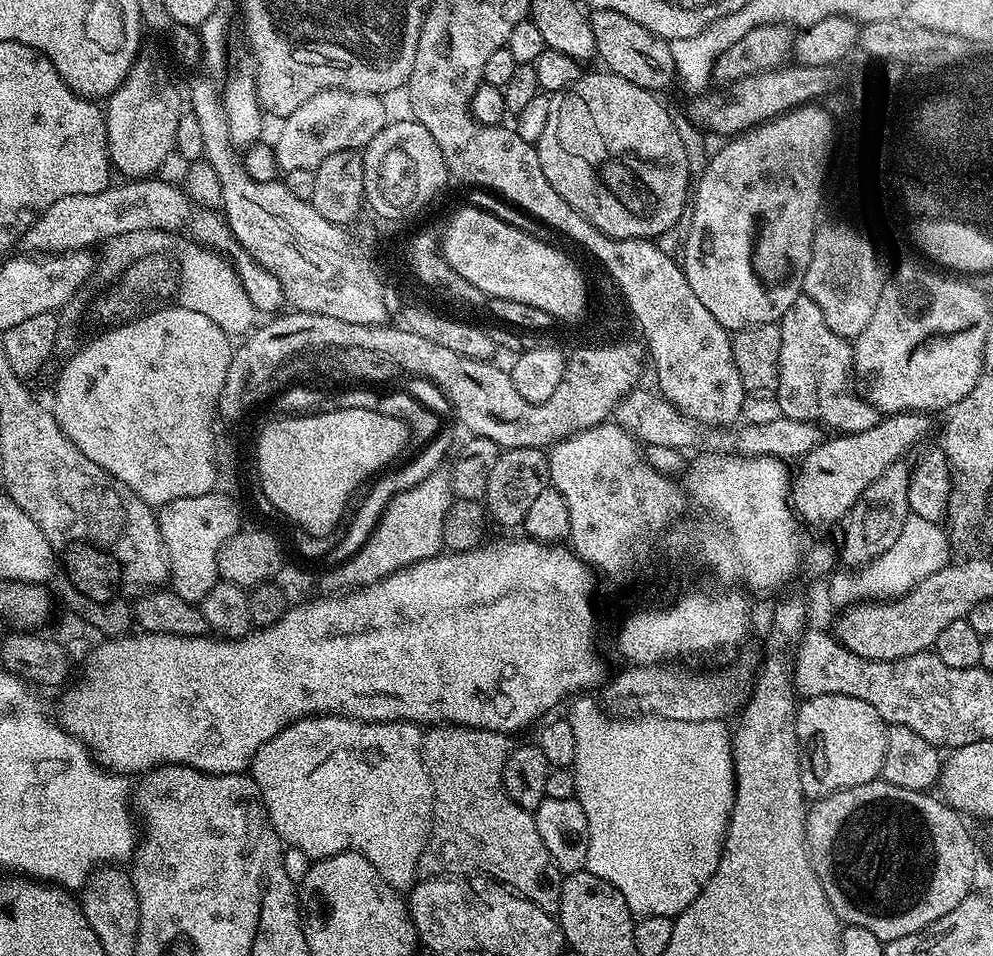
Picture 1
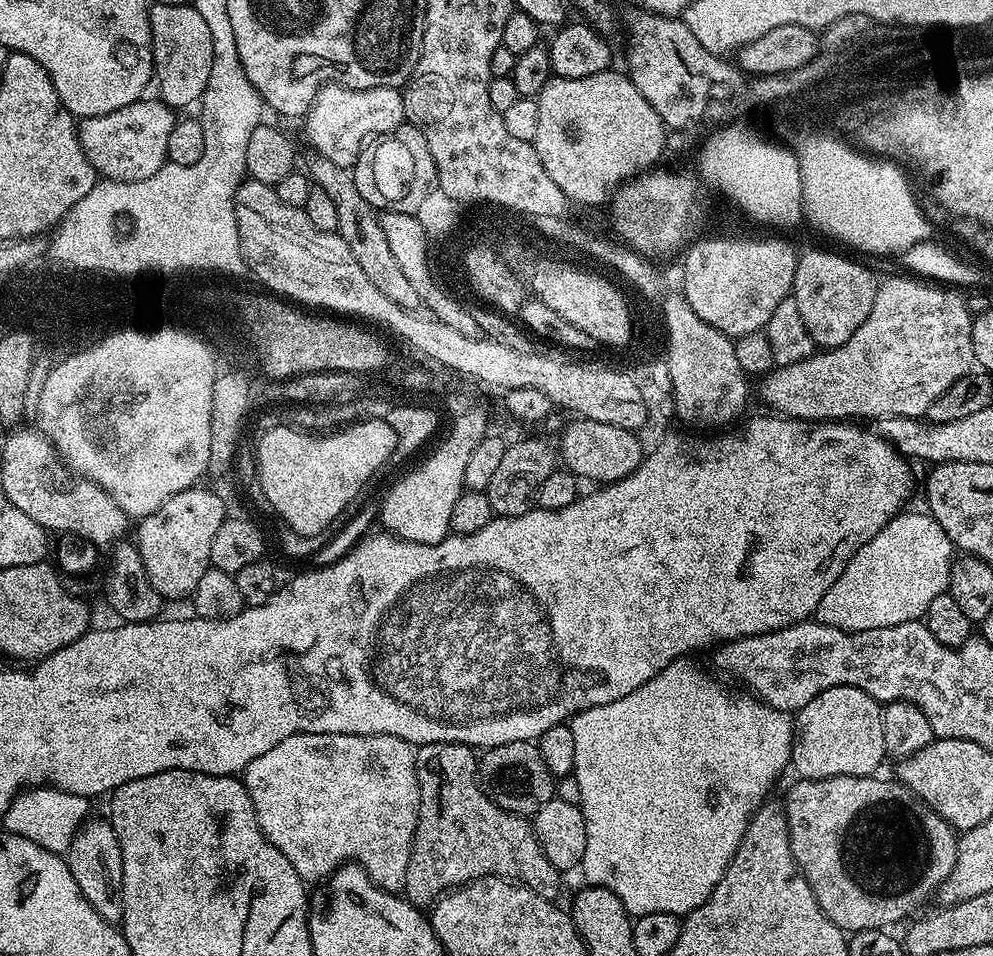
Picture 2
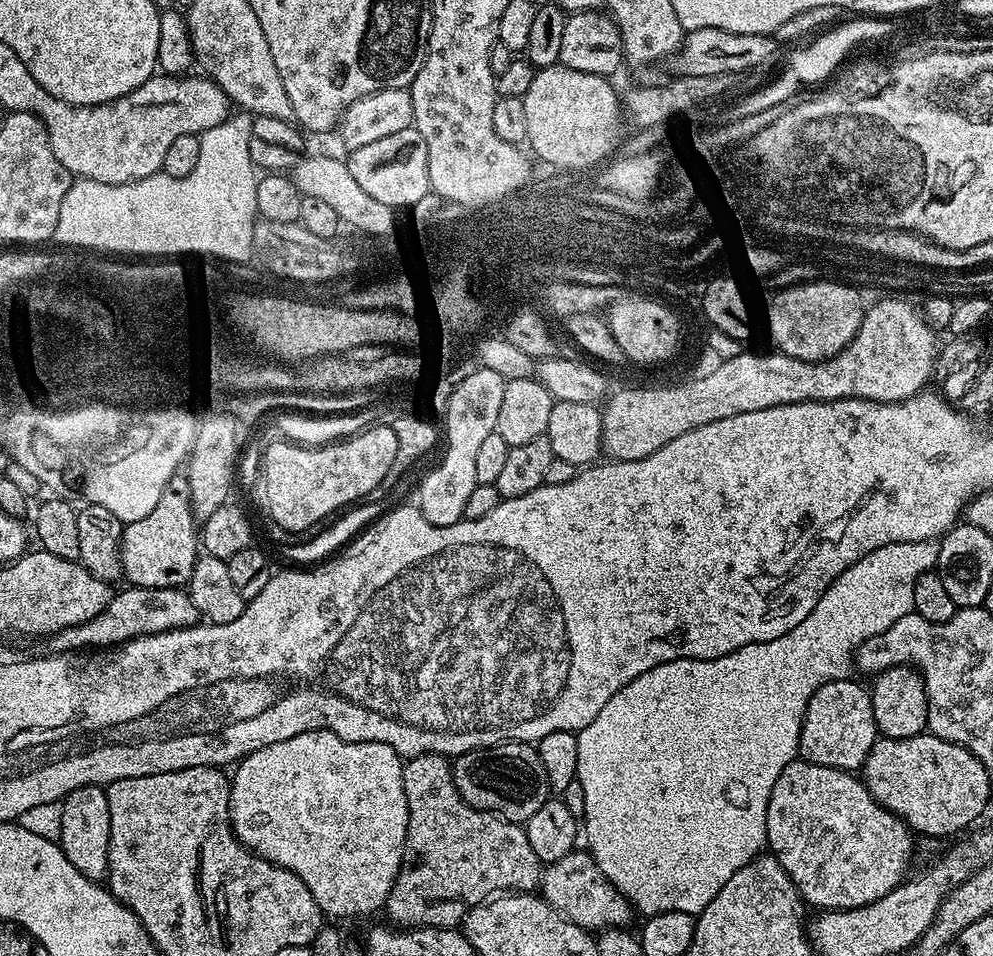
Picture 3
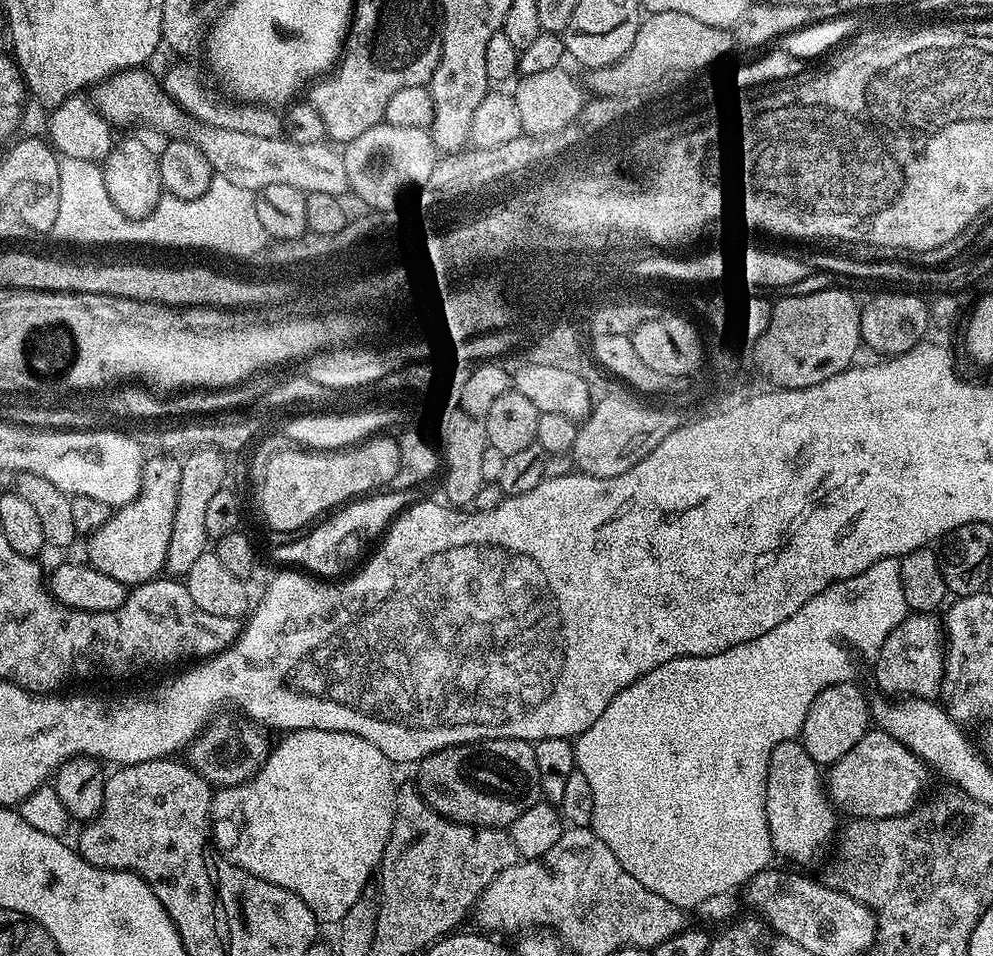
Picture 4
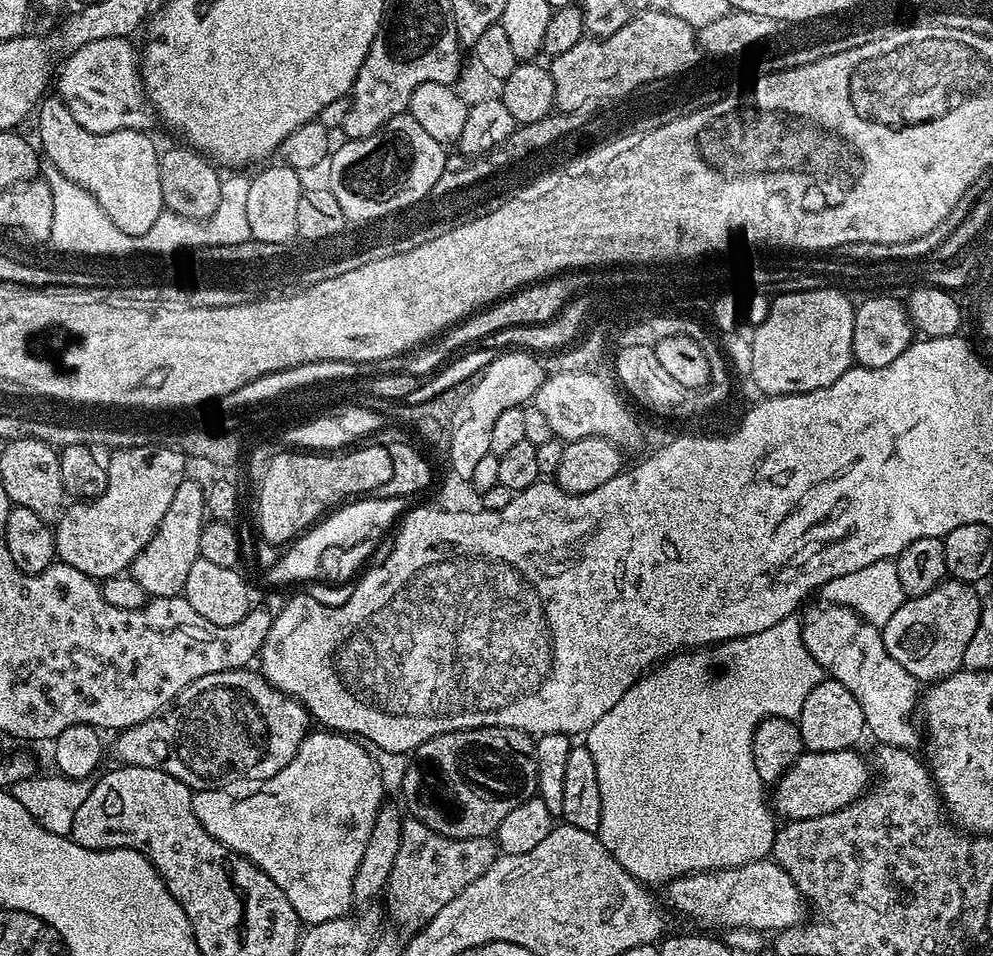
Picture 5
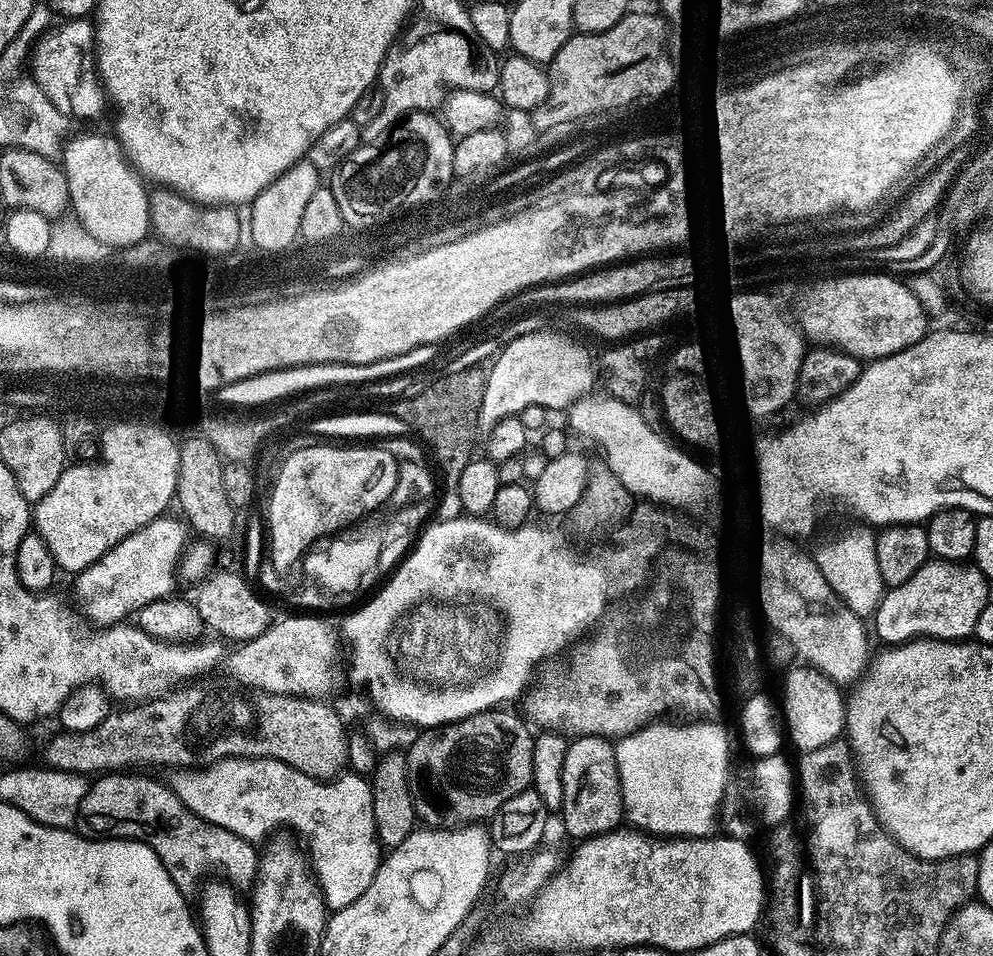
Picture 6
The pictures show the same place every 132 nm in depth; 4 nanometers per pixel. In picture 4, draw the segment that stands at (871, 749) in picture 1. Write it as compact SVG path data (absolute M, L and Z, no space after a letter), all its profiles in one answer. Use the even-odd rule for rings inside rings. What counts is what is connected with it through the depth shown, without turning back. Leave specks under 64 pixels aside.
M856 682L835 684L822 690L814 698L814 706L810 706L810 714L806 714L804 728L800 731L799 739L804 745L806 754L814 758L821 766L830 766L842 758L849 750L858 746L861 738L868 733L870 727L870 700L864 697L862 689Z

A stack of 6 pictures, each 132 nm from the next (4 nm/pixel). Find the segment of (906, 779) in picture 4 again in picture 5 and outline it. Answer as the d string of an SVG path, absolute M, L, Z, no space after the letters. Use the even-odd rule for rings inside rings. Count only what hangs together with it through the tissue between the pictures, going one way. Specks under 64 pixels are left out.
M856 748L833 752L804 751L782 774L782 778L770 792L770 804L777 817L785 821L818 818L819 815L834 814L859 796L869 791L868 764L859 756Z

